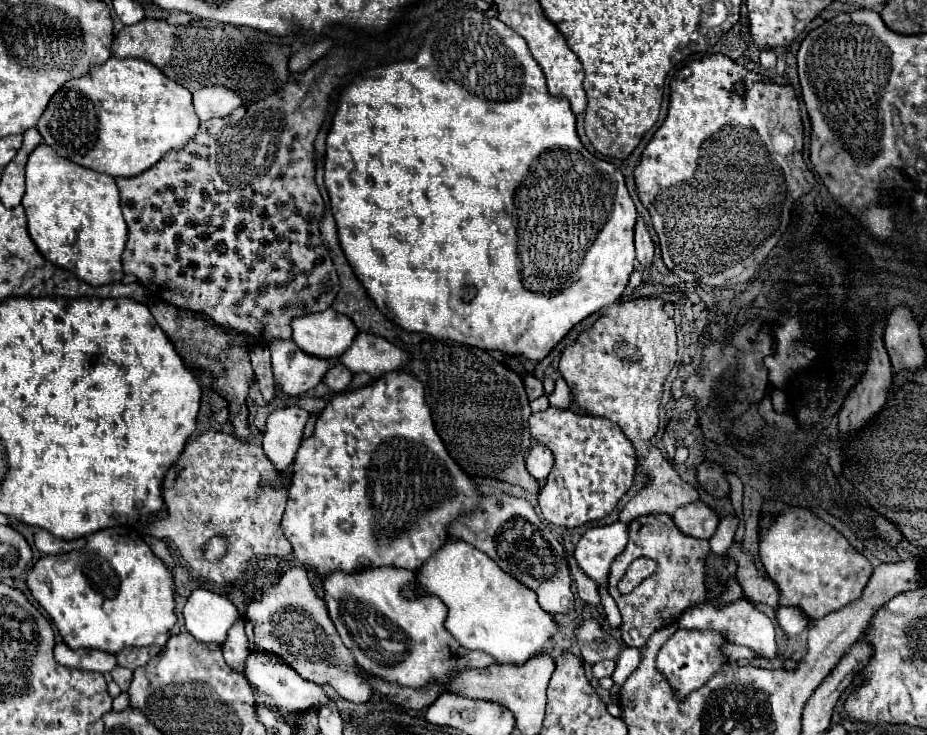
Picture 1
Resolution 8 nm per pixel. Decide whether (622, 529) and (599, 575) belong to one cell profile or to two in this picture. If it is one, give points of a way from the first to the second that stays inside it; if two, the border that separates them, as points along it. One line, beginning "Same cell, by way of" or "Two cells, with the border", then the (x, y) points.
Same cell, by way of (600, 573)

